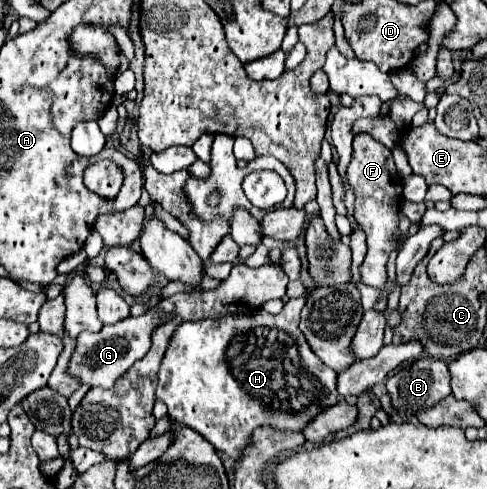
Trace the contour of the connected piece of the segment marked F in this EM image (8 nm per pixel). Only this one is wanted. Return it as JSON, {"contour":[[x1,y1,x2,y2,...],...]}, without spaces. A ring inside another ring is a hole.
{"contour":[[359,134,353,142,353,158,347,168,347,180,355,188,355,218,363,232,367,234,367,256,365,262,359,266,361,278,367,286,373,286,381,292,379,300,375,302,377,312,387,312,387,294,385,294,385,282,387,282,387,272,385,264,395,248,393,232,399,224,399,204,403,200,403,186,401,186,401,176,395,170,391,150,373,140,367,134]]}

